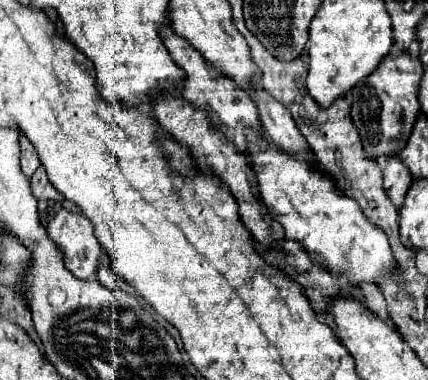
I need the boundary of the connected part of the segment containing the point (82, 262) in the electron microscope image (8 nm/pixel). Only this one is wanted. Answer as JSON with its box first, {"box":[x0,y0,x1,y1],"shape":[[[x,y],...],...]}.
{"box":[48,209,100,279],"shape":[[[60,209],[48,219],[48,235],[64,255],[64,265],[80,279],[90,279],[98,267],[100,245],[82,213]]]}

